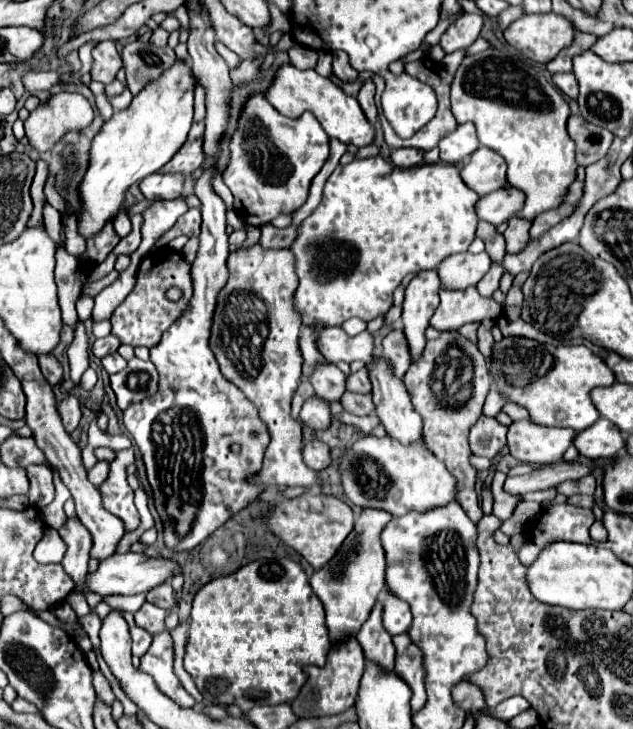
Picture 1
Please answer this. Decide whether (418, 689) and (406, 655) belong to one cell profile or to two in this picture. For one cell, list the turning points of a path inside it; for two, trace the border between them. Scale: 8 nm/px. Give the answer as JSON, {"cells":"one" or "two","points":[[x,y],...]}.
{"cells":"one","points":[[413,682]]}

